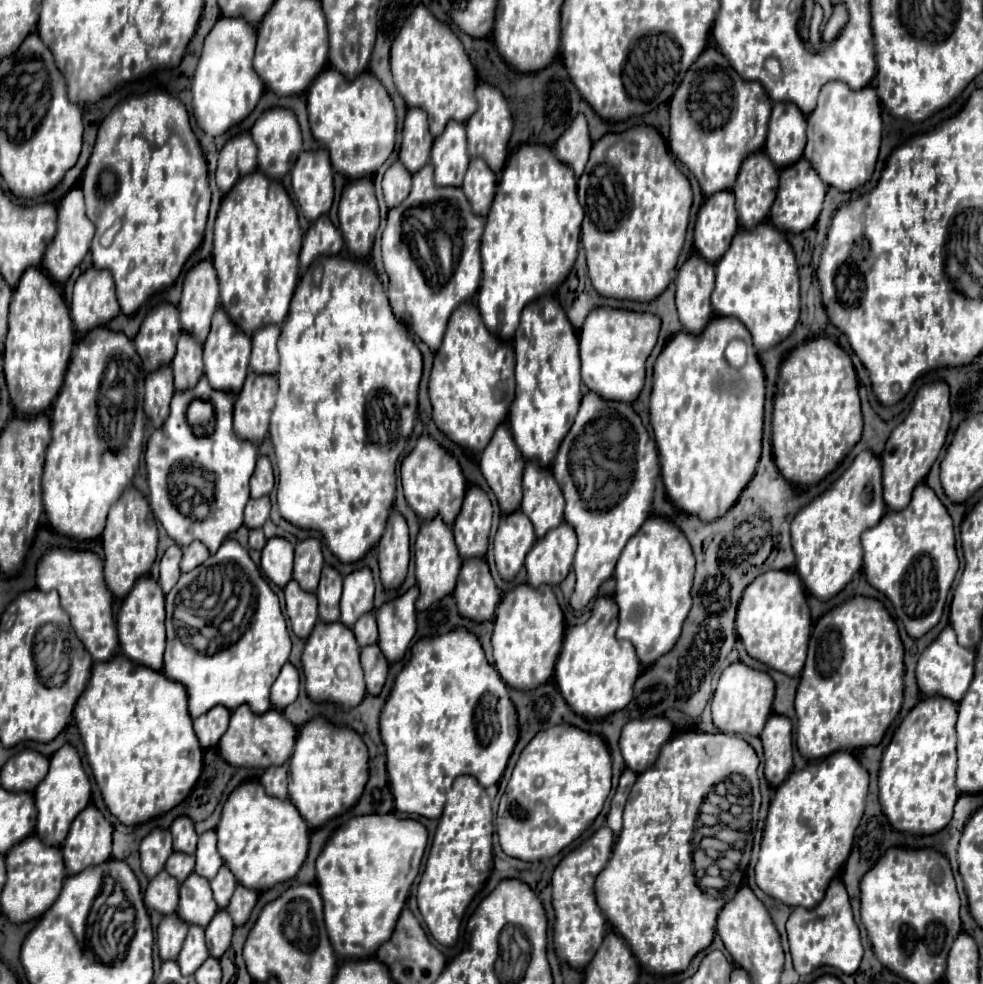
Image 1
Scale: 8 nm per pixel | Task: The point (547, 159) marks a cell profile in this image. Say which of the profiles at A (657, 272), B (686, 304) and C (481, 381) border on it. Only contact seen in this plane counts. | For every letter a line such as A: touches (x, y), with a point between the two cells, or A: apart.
A: touches (582, 208)
B: apart
C: touches (487, 327)

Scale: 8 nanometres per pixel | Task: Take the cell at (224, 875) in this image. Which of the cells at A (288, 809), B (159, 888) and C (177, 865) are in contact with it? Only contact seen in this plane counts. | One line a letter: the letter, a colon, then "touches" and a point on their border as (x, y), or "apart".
A: touches (231, 872)
B: apart
C: apart

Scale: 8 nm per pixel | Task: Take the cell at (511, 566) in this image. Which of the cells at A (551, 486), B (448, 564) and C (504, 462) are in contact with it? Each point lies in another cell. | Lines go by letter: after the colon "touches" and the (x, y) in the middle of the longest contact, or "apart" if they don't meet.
A: touches (529, 521)
B: apart
C: touches (511, 512)

